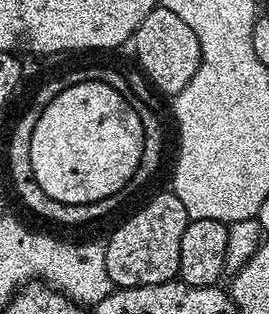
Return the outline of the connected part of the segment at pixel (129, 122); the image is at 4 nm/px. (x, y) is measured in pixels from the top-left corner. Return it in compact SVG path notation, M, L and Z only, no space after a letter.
M106 82L74 84L46 104L42 116L34 124L30 141L30 161L38 188L62 204L93 204L96 200L119 195L134 176L142 157L143 130L138 112Z

